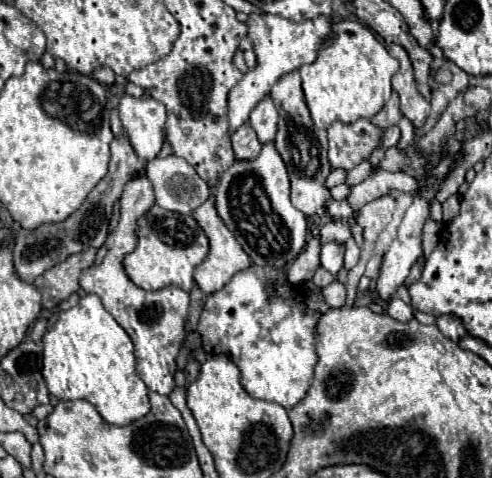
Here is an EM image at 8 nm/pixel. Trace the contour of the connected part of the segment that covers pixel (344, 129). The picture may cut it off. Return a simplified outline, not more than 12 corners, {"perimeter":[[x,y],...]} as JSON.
{"perimeter":[[369,119],[329,127],[329,161],[353,169],[379,143]]}

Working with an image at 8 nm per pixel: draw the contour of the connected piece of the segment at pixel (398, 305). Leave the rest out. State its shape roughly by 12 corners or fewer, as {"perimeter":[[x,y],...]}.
{"perimeter":[[399,297],[387,303],[387,315],[397,321],[409,321],[411,305]]}

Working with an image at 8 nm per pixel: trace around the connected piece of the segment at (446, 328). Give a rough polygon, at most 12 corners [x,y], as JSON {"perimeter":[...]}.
{"perimeter":[[439,315],[437,327],[459,343],[467,335],[457,315]]}

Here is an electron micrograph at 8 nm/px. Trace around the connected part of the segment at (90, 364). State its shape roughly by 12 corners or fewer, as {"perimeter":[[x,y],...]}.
{"perimeter":[[97,295],[43,335],[43,379],[111,425],[149,413],[131,337]]}

